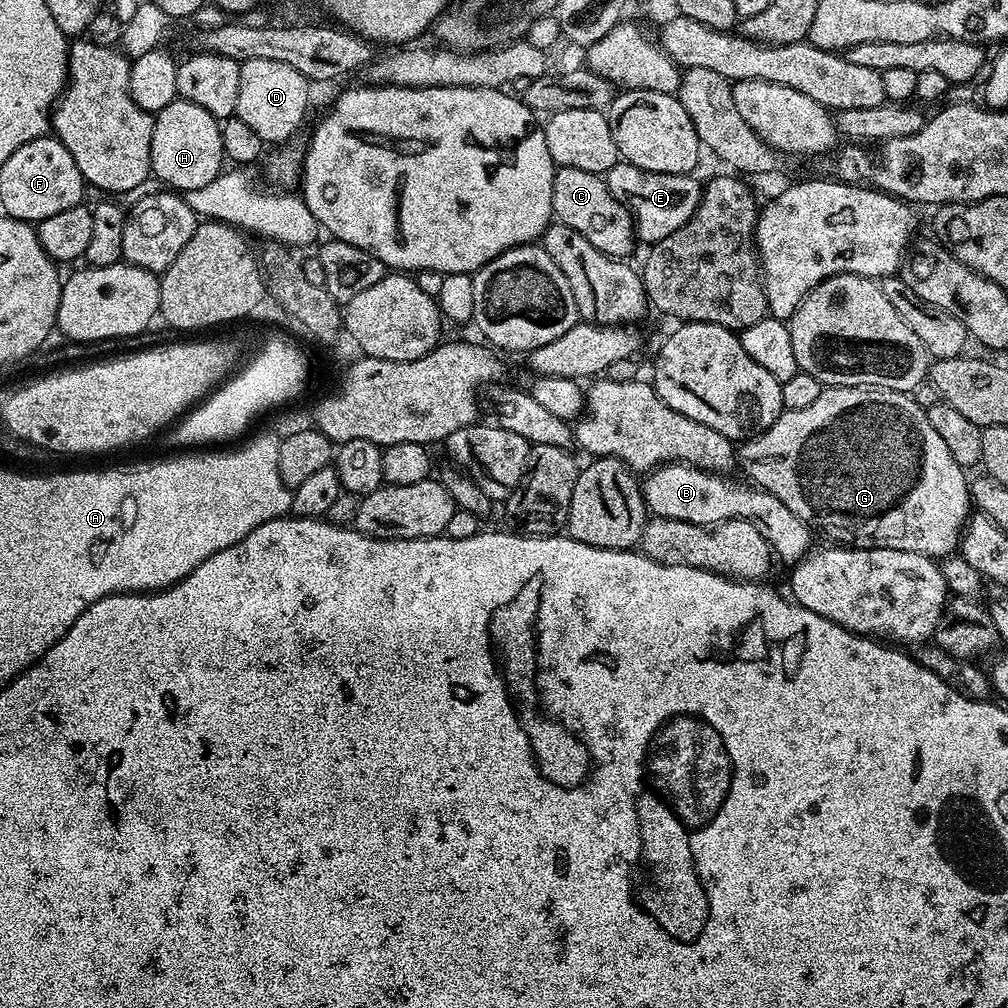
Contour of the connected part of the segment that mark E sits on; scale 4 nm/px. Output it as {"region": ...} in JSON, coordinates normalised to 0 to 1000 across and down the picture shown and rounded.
{"region":[[[612,161],[601,172],[603,188],[613,200],[617,200],[627,211],[627,217],[631,224],[632,235],[640,238],[640,243],[646,244],[652,238],[669,232],[690,212],[690,206],[694,202],[696,193],[695,180],[690,180],[689,174],[684,173],[653,173],[645,169],[637,169],[633,165],[622,161]]]}

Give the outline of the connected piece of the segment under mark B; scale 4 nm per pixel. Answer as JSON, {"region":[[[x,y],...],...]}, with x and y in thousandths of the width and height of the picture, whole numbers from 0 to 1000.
{"region":[[[656,460],[655,463],[647,465],[642,469],[637,480],[639,499],[647,512],[657,514],[669,514],[679,518],[689,520],[711,520],[717,516],[739,516],[760,534],[760,538],[766,543],[767,549],[783,560],[793,559],[805,545],[804,531],[806,526],[786,506],[781,505],[768,490],[764,490],[758,484],[751,484],[737,475],[725,476],[727,473],[722,470],[715,470],[696,464],[687,464],[683,460]]]}

